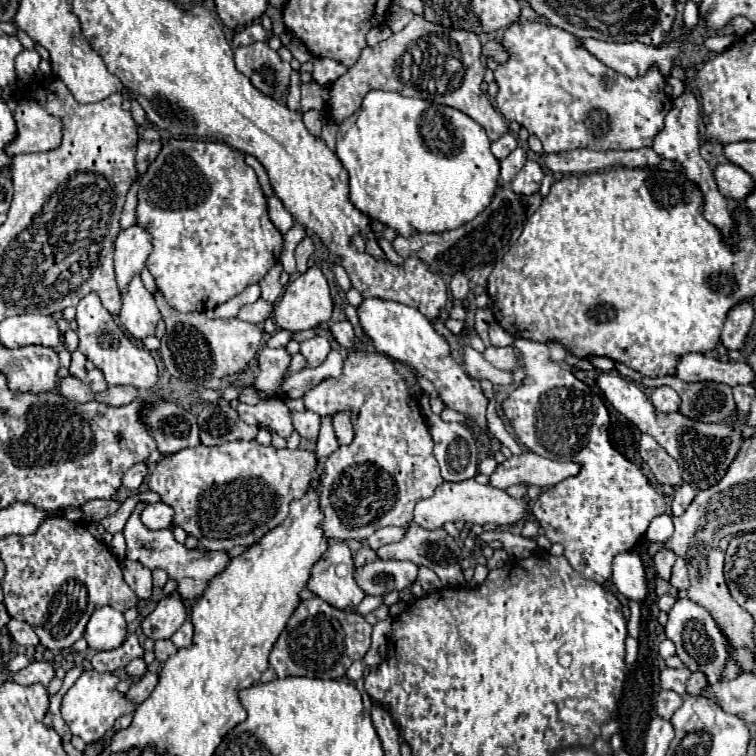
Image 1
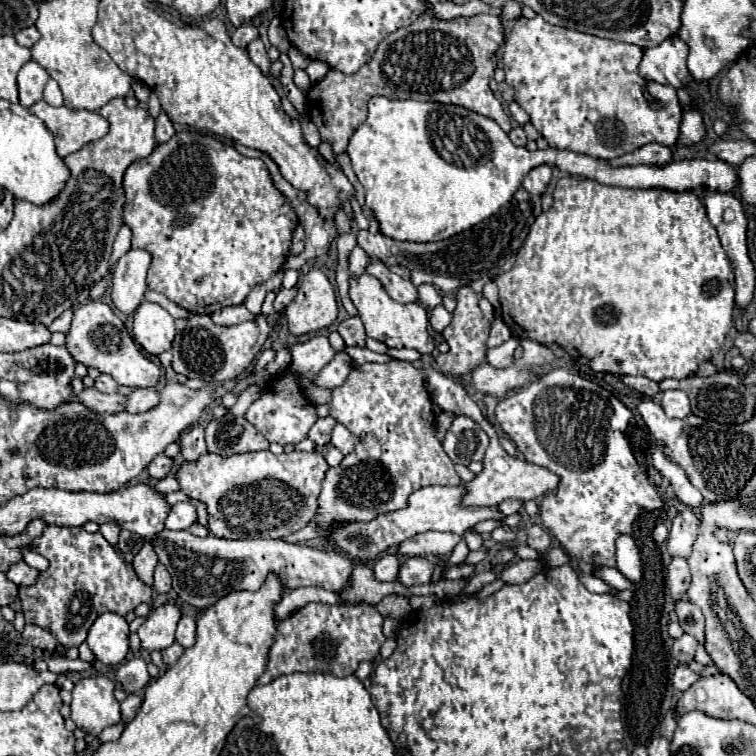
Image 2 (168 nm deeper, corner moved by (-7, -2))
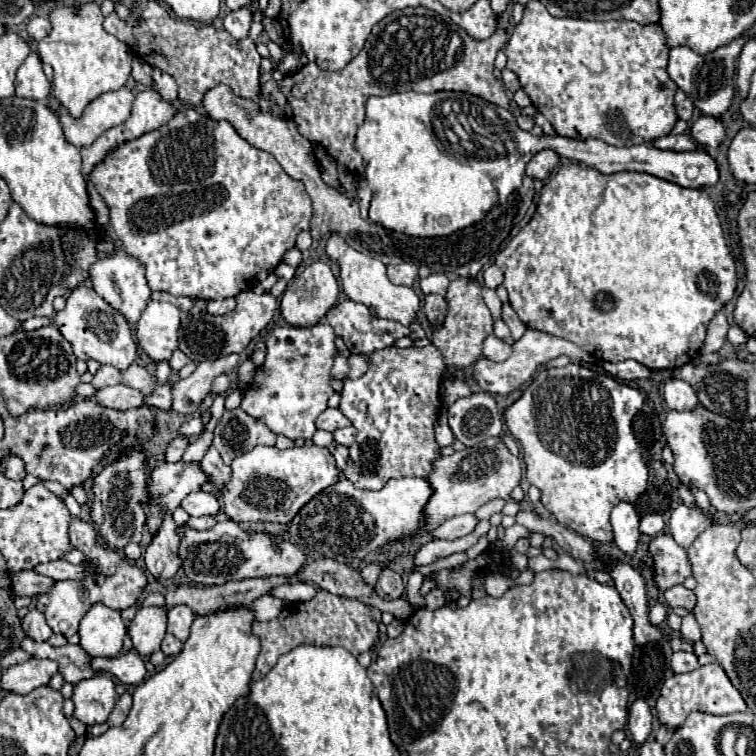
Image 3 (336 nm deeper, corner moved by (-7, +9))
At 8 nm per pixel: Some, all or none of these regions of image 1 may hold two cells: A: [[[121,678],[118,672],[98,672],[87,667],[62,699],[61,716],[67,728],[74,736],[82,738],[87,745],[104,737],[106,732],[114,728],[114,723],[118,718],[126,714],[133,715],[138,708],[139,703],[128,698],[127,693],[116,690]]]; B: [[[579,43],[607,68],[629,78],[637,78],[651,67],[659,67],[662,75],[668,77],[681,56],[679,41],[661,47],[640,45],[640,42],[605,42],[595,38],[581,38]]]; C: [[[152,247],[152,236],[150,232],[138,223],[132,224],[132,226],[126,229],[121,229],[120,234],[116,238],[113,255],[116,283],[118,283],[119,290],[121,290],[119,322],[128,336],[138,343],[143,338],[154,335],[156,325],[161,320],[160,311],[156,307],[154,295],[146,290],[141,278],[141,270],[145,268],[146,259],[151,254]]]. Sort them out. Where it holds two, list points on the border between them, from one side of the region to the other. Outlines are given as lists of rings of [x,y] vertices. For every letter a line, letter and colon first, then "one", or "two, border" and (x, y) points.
A: one
B: one
C: two, border (140, 273), (136, 273), (129, 280), (124, 292), (121, 294)

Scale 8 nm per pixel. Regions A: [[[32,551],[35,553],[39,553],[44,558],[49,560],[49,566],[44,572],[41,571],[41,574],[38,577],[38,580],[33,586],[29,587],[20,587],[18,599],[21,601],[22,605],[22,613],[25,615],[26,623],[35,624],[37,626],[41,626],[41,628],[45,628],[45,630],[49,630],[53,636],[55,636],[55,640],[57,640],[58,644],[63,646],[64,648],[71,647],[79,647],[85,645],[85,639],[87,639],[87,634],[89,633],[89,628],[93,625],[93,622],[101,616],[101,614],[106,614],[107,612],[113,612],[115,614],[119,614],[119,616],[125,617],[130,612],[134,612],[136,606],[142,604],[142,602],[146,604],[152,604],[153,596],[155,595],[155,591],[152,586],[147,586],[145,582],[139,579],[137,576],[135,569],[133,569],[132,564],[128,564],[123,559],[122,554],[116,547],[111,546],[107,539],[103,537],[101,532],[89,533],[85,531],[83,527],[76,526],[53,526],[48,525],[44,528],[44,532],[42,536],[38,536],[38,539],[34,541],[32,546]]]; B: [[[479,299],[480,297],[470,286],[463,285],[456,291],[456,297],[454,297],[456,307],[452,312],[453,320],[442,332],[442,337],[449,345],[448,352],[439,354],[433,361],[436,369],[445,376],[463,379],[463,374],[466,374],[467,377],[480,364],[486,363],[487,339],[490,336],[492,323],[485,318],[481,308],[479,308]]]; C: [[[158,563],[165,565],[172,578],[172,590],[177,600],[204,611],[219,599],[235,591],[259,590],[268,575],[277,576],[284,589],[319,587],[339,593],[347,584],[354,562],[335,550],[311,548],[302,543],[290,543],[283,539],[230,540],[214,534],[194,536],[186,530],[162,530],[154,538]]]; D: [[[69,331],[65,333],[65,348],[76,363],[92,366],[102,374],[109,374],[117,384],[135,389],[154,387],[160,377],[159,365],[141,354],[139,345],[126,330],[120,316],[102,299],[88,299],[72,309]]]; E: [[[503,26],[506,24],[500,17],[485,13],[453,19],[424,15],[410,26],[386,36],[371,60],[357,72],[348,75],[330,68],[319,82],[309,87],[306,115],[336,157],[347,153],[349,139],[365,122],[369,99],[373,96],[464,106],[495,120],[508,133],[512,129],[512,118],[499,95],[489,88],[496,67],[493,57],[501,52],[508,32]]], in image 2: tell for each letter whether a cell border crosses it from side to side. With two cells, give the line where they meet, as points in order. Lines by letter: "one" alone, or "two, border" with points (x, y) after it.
A: one
B: one
C: one
D: one
E: one

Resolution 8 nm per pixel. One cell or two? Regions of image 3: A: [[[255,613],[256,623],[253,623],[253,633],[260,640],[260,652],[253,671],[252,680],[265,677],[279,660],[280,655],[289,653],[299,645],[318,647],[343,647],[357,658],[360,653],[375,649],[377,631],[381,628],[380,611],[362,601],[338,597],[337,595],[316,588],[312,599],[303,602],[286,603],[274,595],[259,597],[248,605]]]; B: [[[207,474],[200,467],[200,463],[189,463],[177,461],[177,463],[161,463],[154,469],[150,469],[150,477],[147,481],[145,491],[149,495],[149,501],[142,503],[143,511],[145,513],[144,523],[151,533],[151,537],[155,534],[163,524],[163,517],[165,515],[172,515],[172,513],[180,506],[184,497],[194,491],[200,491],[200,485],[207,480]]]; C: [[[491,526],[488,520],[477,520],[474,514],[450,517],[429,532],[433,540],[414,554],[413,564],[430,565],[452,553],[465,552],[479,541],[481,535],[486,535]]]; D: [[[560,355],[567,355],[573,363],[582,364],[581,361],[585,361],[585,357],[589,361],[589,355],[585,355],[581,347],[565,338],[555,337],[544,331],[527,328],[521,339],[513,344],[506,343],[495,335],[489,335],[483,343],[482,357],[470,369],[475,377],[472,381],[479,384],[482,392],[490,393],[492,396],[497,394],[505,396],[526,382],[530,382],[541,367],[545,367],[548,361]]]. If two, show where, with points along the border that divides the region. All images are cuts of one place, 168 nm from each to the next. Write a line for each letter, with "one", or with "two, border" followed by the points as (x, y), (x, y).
A: two, border (286, 603), (273, 618), (263, 621), (256, 620)
B: one
C: two, border (478, 520), (472, 531), (463, 536), (452, 540), (444, 538), (433, 539)
D: two, border (512, 344), (510, 354), (503, 360), (496, 361), (484, 355), (482, 356)

